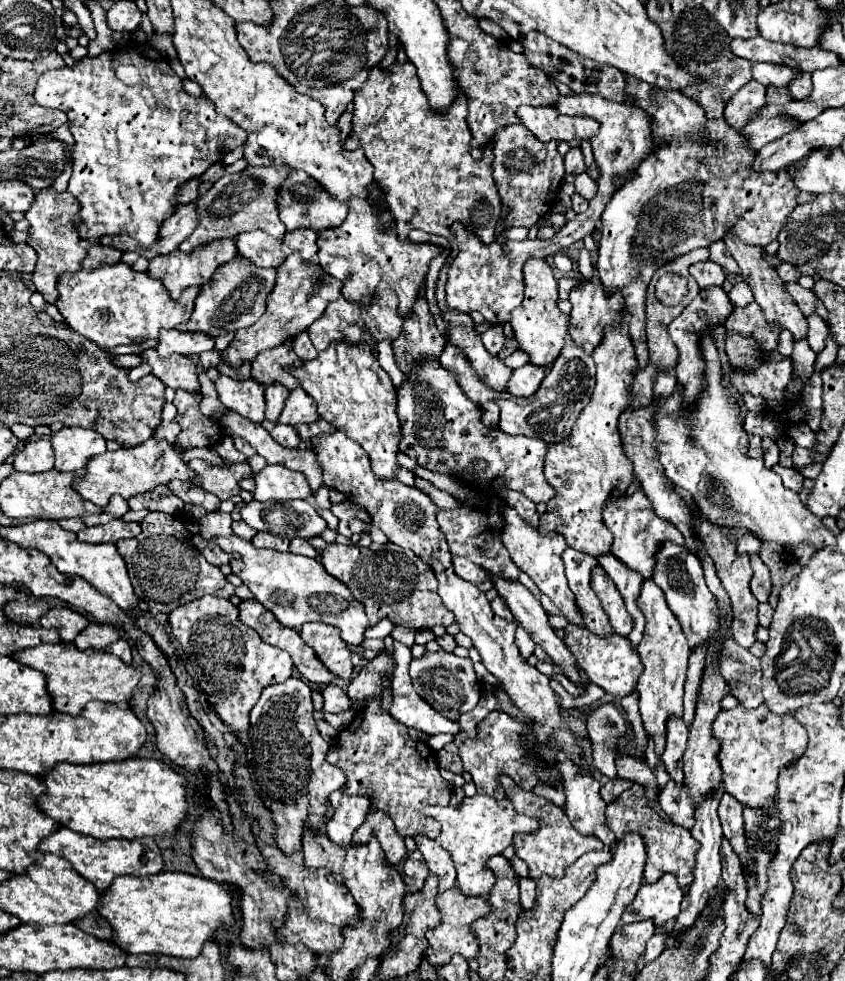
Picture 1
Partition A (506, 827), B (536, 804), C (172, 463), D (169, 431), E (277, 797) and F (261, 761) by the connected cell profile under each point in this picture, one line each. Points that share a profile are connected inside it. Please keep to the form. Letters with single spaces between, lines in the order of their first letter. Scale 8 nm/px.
A
B
C
D
E F

